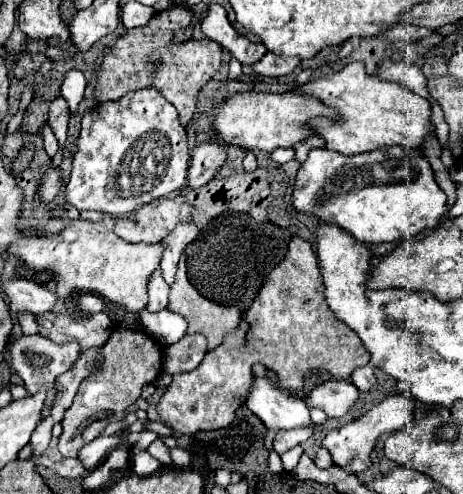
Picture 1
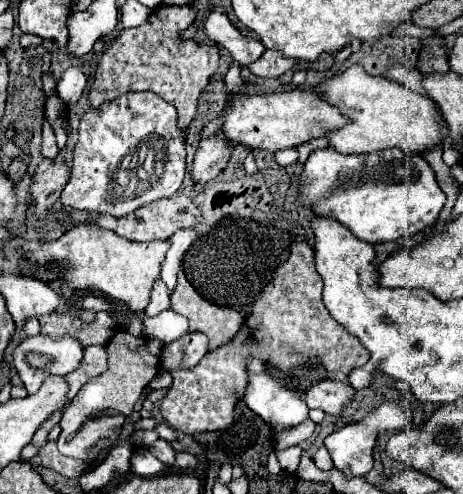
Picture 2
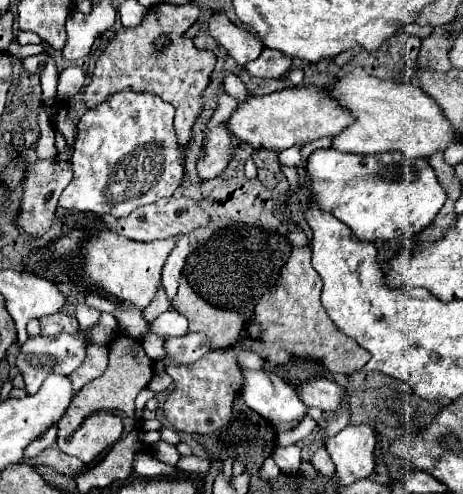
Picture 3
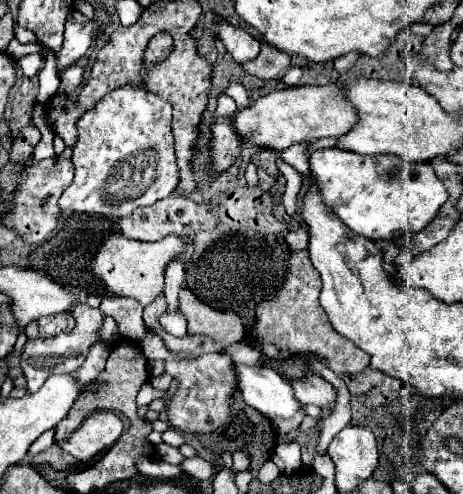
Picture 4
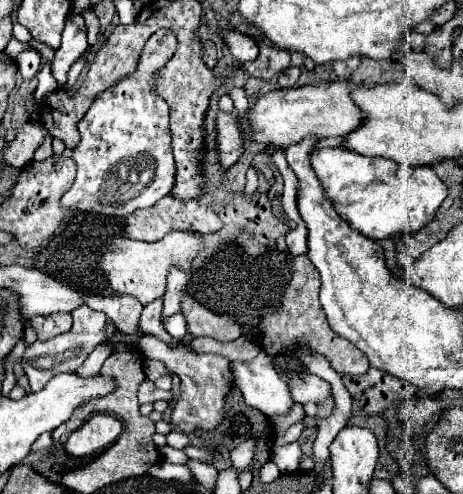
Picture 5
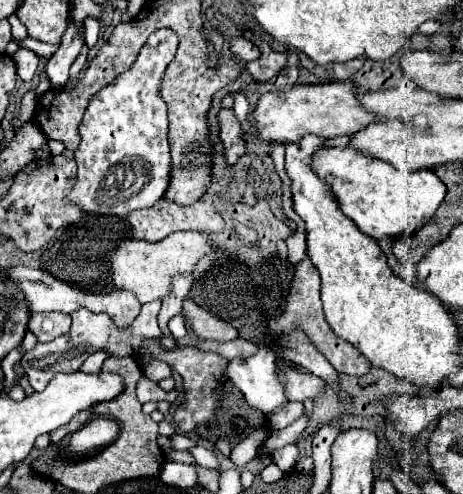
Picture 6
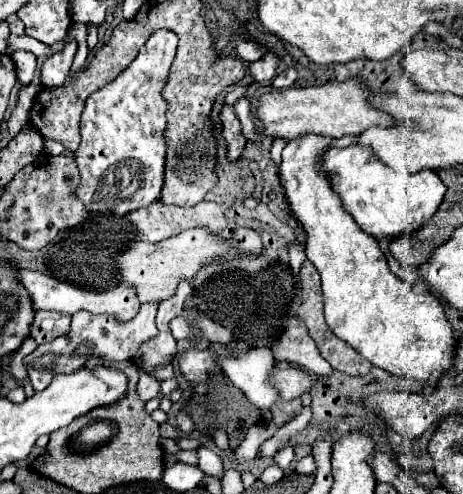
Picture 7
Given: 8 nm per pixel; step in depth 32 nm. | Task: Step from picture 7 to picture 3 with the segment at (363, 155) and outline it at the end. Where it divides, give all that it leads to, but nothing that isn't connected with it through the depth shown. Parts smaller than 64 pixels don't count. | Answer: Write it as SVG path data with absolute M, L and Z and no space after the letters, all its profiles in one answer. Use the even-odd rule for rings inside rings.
M334 148L316 150L310 154L306 162L306 190L308 200L318 204L322 212L330 212L340 222L344 222L354 236L360 240L396 240L402 234L420 234L426 226L432 224L436 214L446 202L446 192L438 184L432 166L424 160L404 160L400 152L388 152L388 154L370 154L370 156L358 156L358 154L344 154Z

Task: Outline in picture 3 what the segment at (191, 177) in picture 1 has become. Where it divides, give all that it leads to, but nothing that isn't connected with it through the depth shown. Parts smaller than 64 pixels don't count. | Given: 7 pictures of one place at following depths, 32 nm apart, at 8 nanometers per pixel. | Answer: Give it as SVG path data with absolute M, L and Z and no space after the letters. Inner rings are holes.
M224 126L220 128L214 128L204 144L202 144L202 154L196 162L196 172L198 172L198 178L202 182L210 180L210 178L216 178L220 176L230 158L234 156L234 150L236 150L236 140L232 140L232 136L228 136L228 132L224 132Z

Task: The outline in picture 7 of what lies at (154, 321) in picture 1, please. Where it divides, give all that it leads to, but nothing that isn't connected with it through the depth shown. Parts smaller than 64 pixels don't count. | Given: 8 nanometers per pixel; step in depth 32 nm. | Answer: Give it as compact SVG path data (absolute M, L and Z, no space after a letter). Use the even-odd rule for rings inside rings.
M176 316L170 322L170 330L172 330L172 336L176 340L182 340L182 338L190 338L192 336L192 324L184 316Z

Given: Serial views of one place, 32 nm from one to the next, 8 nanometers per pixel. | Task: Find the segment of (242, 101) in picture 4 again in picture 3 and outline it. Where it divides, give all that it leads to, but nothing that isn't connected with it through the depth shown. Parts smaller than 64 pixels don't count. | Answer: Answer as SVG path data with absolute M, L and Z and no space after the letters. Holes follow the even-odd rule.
M228 72L226 78L224 78L224 88L226 88L226 94L236 98L236 100L246 100L246 86L242 84L242 80L238 78L238 74L234 72Z

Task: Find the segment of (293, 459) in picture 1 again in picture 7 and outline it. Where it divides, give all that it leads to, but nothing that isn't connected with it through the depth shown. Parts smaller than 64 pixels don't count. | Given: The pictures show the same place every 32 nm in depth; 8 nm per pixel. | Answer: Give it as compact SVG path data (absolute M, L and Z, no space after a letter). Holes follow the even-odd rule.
M286 446L286 448L282 448L282 450L278 450L278 452L274 454L274 462L276 462L282 470L288 470L290 464L292 464L292 460L294 460L294 456L296 456L296 450L294 450L292 446Z

